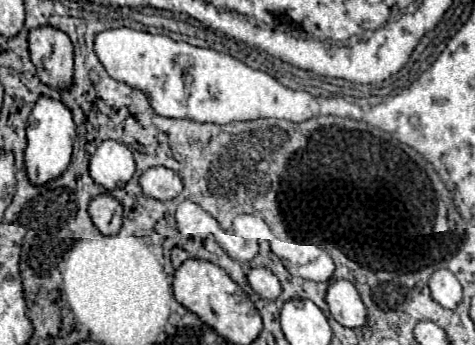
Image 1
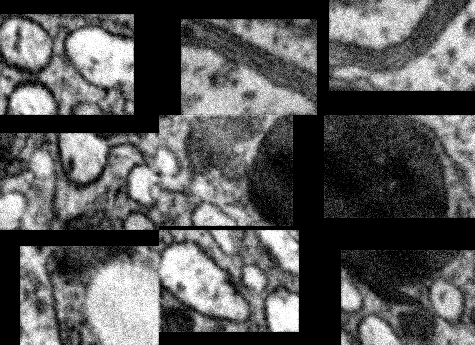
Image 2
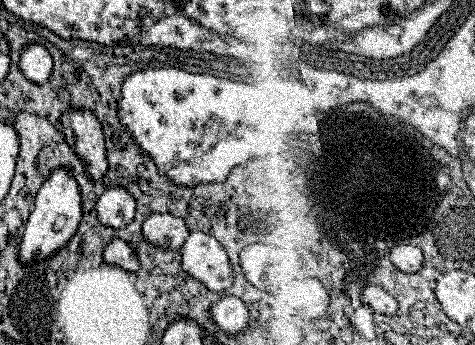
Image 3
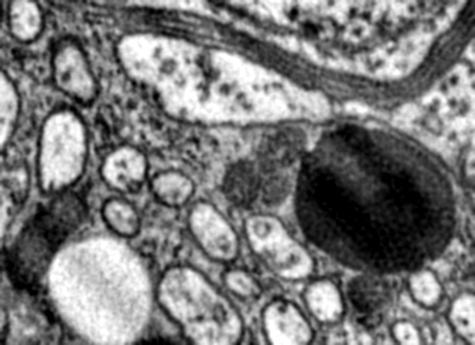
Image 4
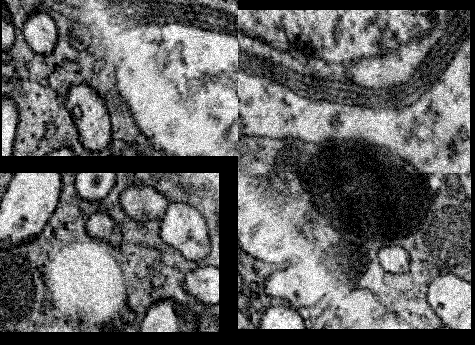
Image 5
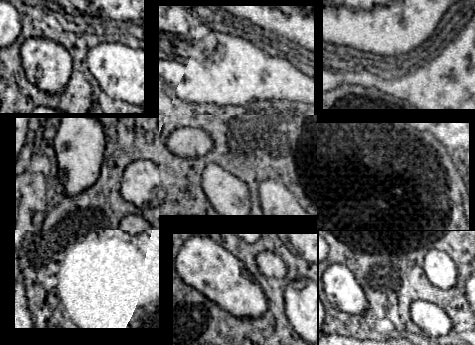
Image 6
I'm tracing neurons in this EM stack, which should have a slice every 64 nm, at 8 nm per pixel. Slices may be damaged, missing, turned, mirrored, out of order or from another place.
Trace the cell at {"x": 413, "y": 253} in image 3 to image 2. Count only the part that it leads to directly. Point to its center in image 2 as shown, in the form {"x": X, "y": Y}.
{"x": 447, "y": 300}

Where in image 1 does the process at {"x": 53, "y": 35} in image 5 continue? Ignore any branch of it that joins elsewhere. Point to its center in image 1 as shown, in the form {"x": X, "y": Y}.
{"x": 8, "y": 13}

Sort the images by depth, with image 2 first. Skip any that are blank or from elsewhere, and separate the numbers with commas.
2, 6, 1, 4, 3, 5

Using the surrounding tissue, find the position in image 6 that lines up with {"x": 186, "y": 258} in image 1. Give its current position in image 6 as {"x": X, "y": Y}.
{"x": 188, "y": 241}

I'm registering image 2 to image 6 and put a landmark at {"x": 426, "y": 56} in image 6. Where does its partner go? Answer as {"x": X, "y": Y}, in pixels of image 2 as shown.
{"x": 414, "y": 50}

